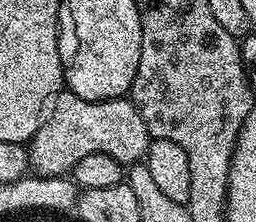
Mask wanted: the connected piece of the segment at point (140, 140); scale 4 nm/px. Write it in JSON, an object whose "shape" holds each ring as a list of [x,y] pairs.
{"shape":[[[61,90],[54,100],[52,113],[50,108],[27,145],[28,163],[35,175],[67,177],[86,154],[110,154],[110,158],[125,166],[145,159],[150,137],[146,122],[142,122],[142,114],[138,114],[131,99],[83,100],[72,92]]]}

